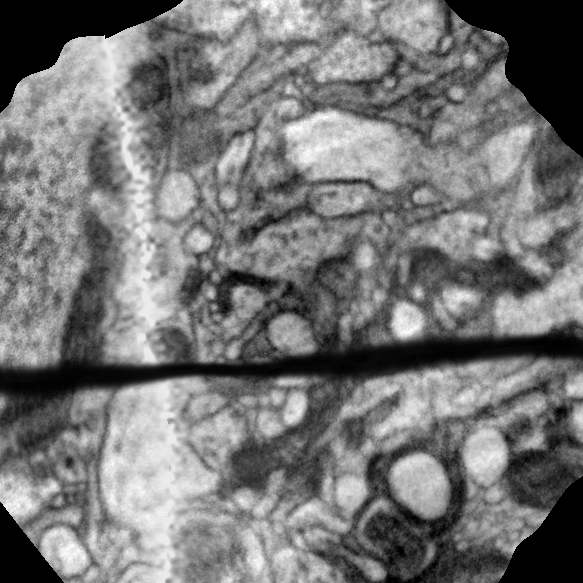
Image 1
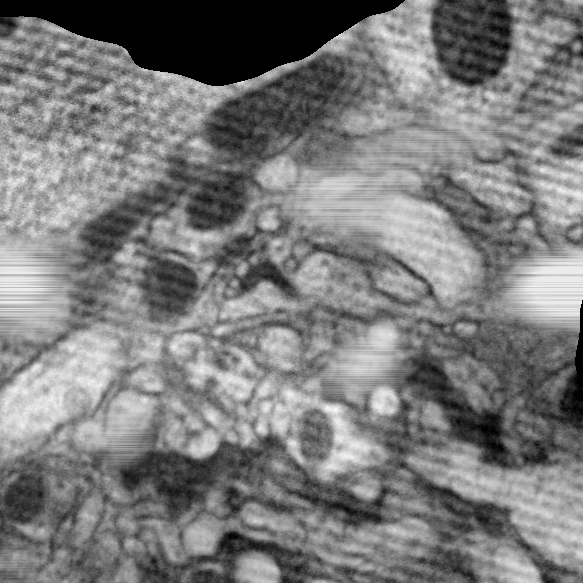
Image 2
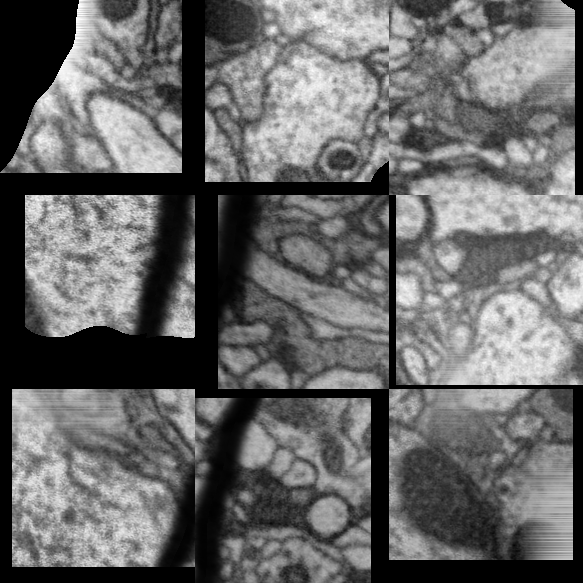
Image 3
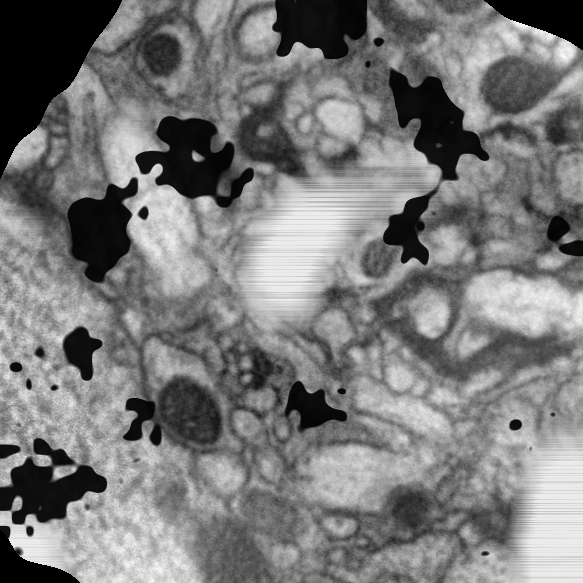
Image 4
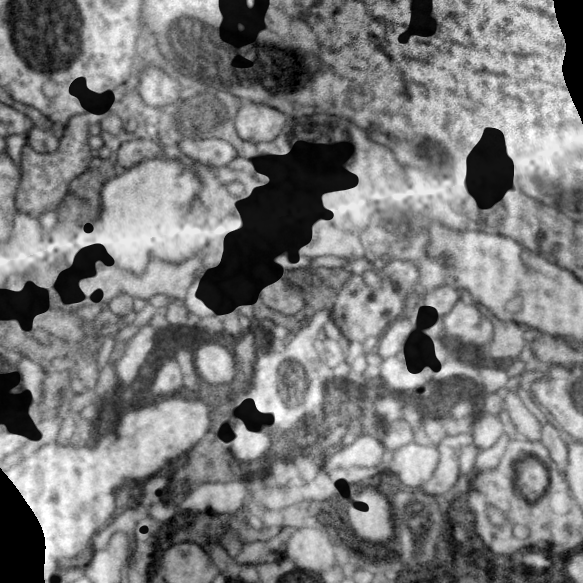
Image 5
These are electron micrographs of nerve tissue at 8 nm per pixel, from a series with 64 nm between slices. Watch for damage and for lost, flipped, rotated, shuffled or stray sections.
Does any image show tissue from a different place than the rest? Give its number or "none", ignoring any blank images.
none

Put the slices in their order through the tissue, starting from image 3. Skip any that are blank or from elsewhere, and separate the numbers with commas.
3, 4, 5, 2, 1

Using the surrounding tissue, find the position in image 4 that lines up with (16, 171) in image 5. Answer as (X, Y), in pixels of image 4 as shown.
(444, 582)

